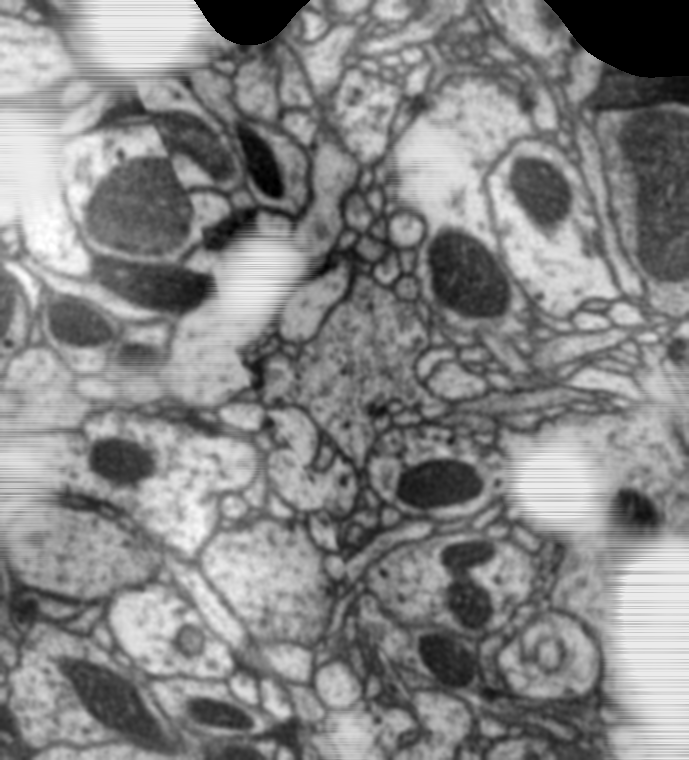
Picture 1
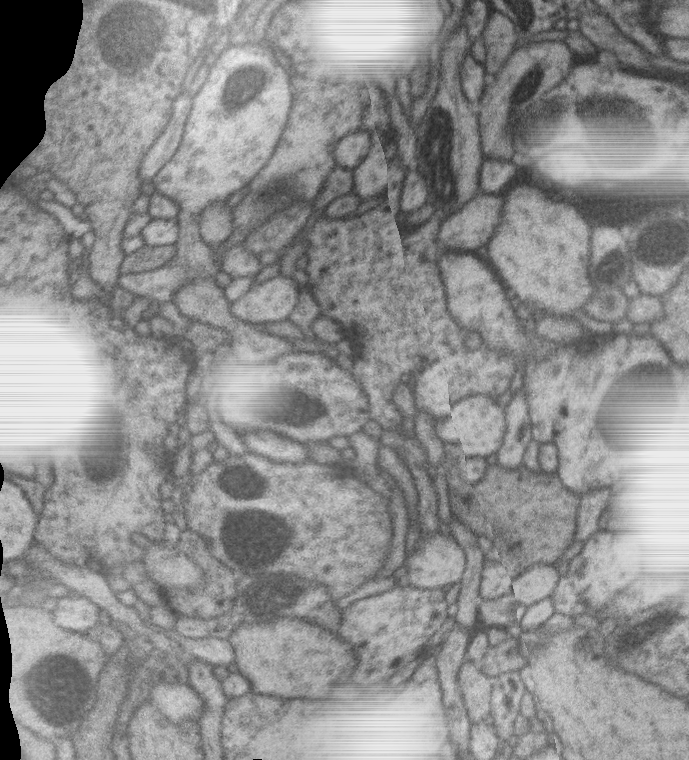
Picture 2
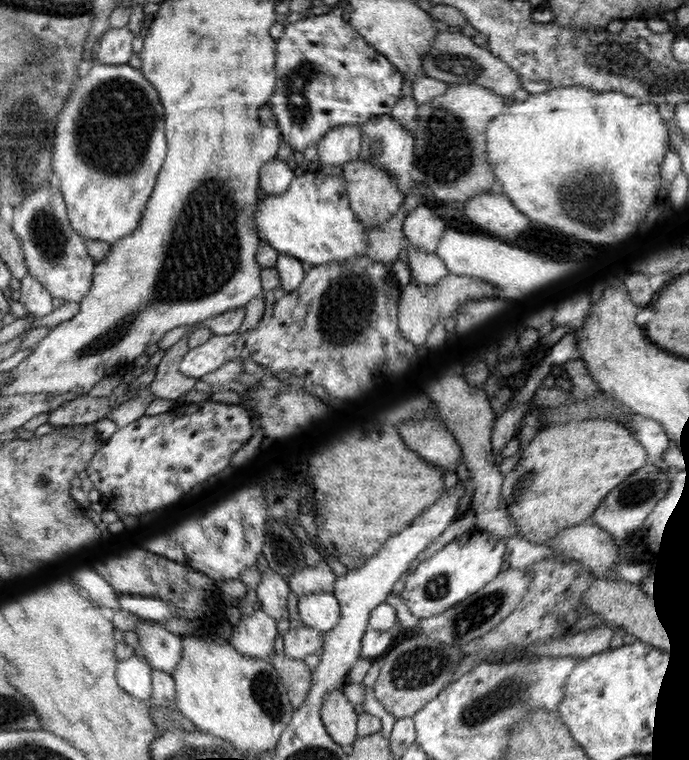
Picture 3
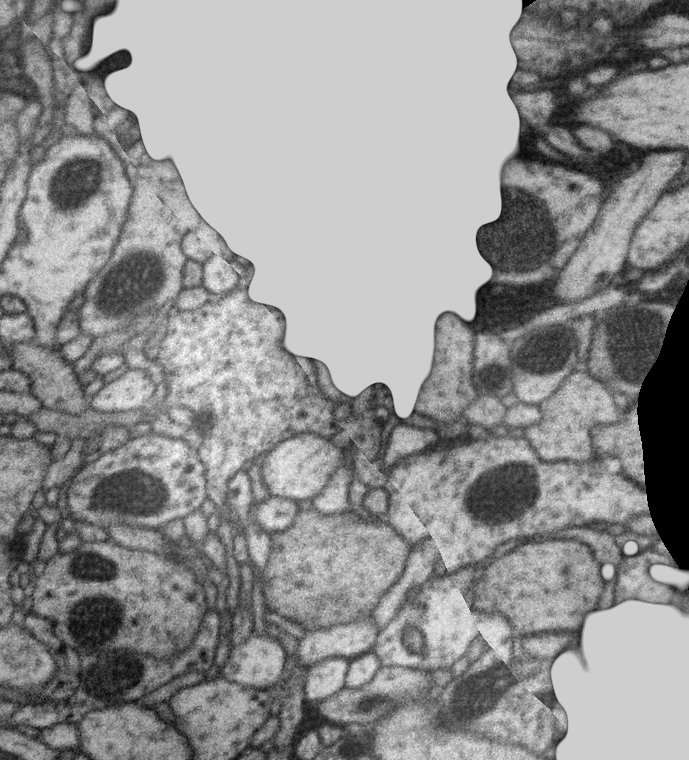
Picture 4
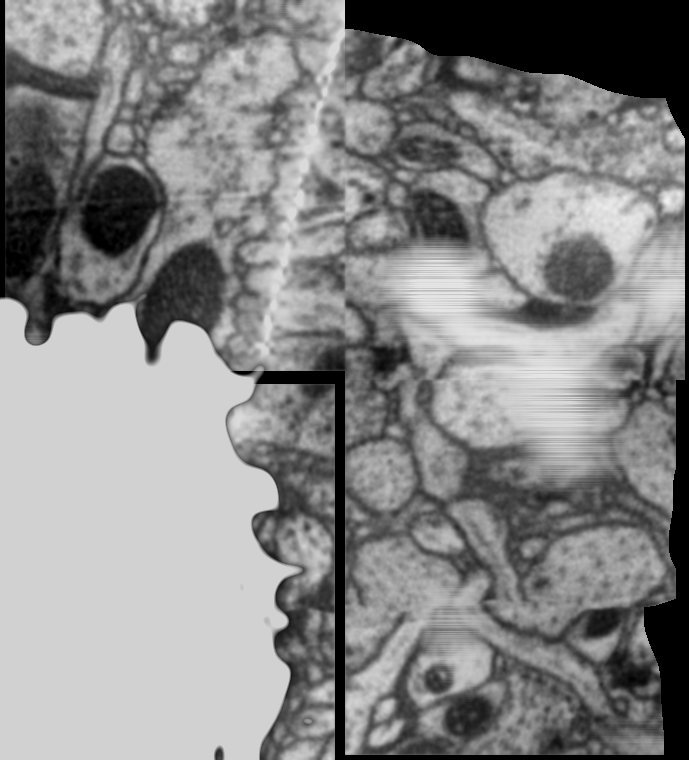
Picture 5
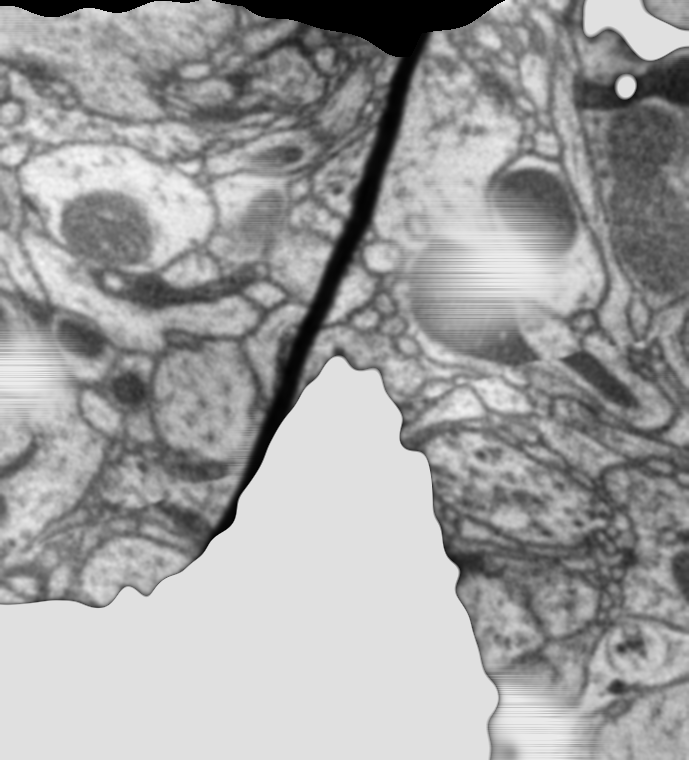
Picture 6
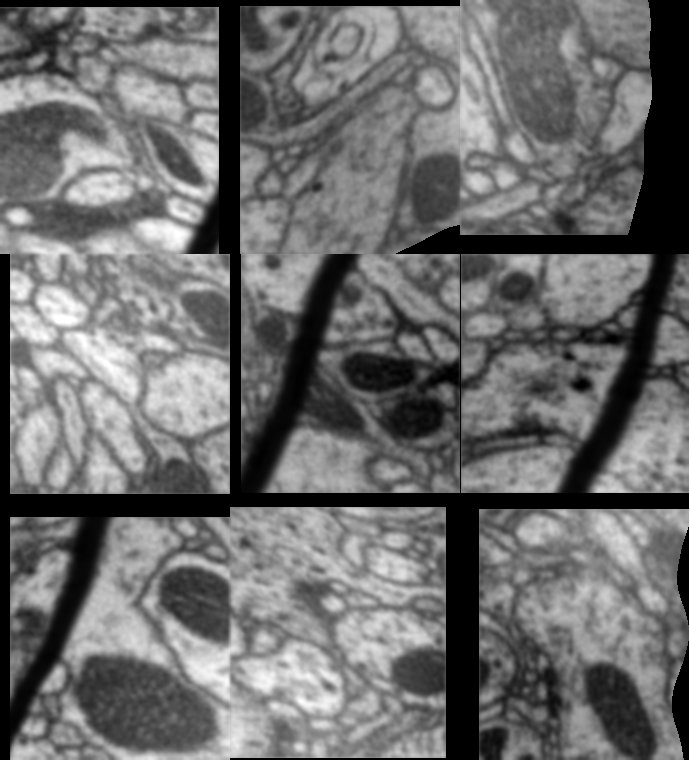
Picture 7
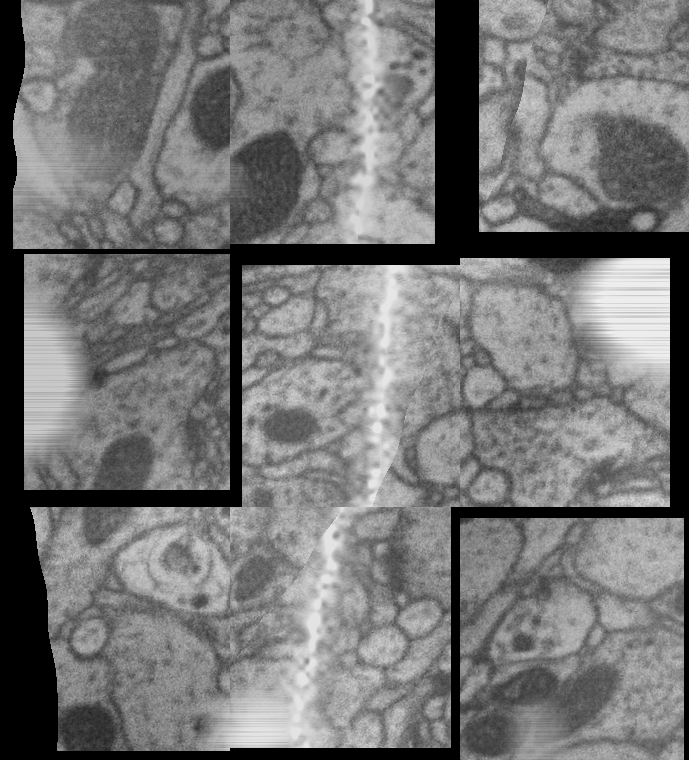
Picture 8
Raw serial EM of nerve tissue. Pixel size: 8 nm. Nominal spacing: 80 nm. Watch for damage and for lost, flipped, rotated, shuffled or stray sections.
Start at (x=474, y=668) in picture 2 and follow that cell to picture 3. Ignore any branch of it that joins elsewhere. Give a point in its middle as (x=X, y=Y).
(x=372, y=757)

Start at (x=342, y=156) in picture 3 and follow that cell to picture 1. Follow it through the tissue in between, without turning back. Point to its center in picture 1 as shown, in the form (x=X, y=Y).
(x=356, y=214)

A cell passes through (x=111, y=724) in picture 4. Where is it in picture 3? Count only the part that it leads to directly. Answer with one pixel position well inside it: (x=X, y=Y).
(x=247, y=703)

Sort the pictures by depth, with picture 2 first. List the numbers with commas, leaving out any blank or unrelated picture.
2, 4, 1, 7, 8, 6, 5, 3

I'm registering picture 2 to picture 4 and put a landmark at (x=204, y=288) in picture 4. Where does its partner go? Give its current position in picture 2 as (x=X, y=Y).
(x=351, y=200)

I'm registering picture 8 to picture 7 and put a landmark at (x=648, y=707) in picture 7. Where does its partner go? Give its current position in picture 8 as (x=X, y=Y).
(x=90, y=479)

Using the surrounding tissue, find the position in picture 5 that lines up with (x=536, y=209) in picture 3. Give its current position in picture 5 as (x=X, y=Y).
(x=534, y=289)

